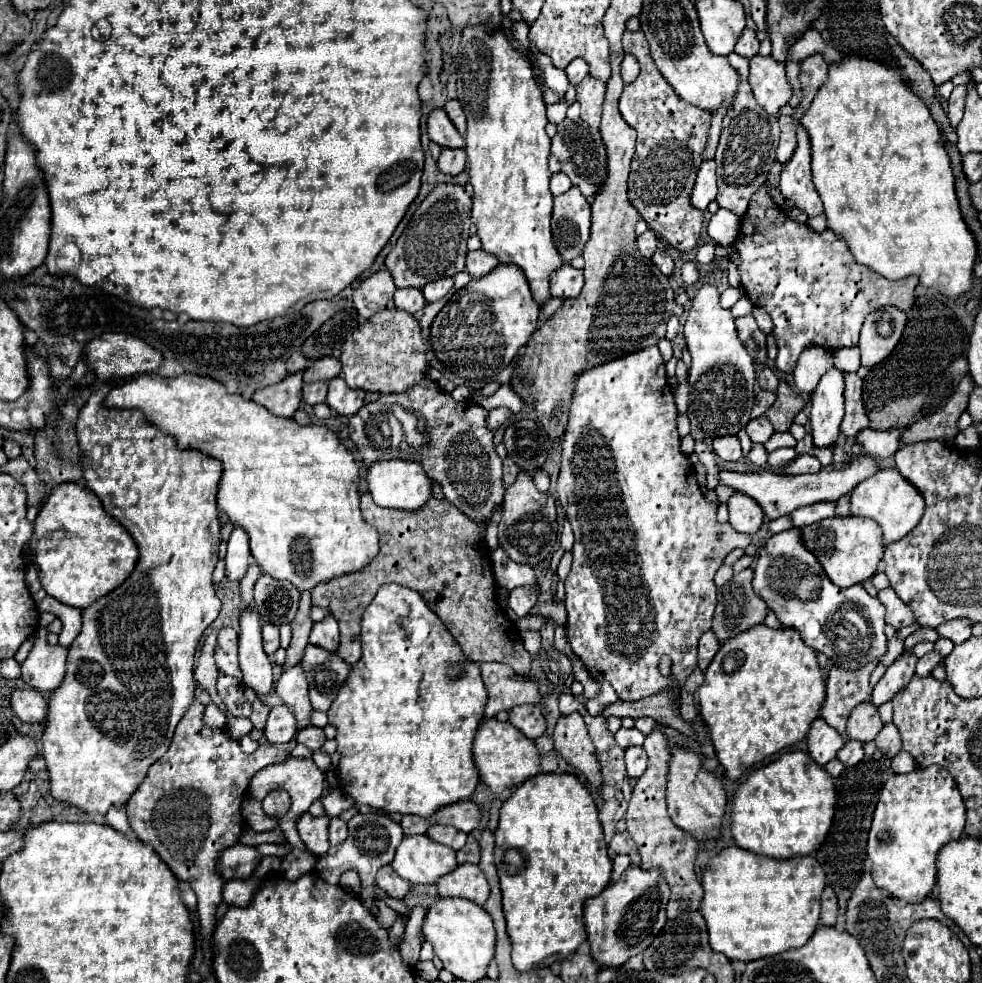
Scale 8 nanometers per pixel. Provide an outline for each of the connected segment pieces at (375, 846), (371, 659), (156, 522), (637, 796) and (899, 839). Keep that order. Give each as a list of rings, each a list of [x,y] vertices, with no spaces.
[[[356,813],[350,821],[348,821],[348,839],[338,845],[336,849],[330,849],[324,857],[318,859],[316,865],[316,875],[324,881],[328,881],[330,885],[338,885],[338,879],[344,871],[354,869],[360,875],[360,901],[364,901],[364,907],[378,917],[378,907],[376,907],[376,873],[380,867],[390,865],[396,853],[396,847],[402,841],[402,829],[398,823],[394,823],[388,815],[380,815],[380,813]]]
[[[382,585],[378,595],[366,607],[364,617],[362,617],[362,659],[354,665],[350,679],[340,687],[340,693],[338,693],[336,701],[332,703],[330,711],[328,711],[330,723],[338,729],[338,733],[336,733],[338,753],[340,753],[338,773],[340,773],[342,789],[356,803],[364,803],[364,805],[370,805],[370,807],[376,807],[376,809],[384,809],[386,813],[420,815],[420,817],[430,817],[432,813],[436,813],[436,809],[442,809],[444,805],[468,799],[474,793],[474,789],[476,789],[476,785],[480,781],[478,767],[476,767],[474,755],[472,755],[472,743],[474,743],[474,735],[476,735],[476,731],[478,731],[478,727],[480,727],[480,723],[484,719],[486,701],[488,701],[488,691],[486,691],[482,675],[480,675],[480,665],[474,663],[474,661],[468,661],[462,655],[460,645],[456,645],[454,637],[448,633],[448,629],[436,617],[436,613],[432,613],[428,609],[424,599],[416,591],[412,591],[408,587]]]
[[[98,389],[90,395],[90,399],[82,405],[78,419],[76,419],[76,437],[78,437],[78,447],[80,447],[80,463],[82,469],[86,471],[86,487],[98,495],[102,501],[104,509],[118,519],[126,531],[134,537],[140,549],[140,561],[134,569],[134,573],[112,593],[100,597],[94,605],[82,611],[82,631],[70,645],[68,653],[68,663],[66,663],[66,679],[64,683],[50,693],[48,701],[48,723],[44,725],[44,737],[42,737],[42,757],[46,759],[48,775],[50,775],[50,793],[56,801],[76,807],[84,813],[100,813],[106,815],[110,807],[122,807],[134,793],[134,789],[144,781],[148,767],[156,763],[166,751],[172,741],[174,729],[178,721],[184,717],[188,705],[194,701],[194,687],[196,681],[192,677],[194,671],[194,655],[198,641],[202,633],[206,631],[208,625],[218,617],[220,613],[220,599],[214,593],[214,583],[212,583],[212,571],[218,563],[218,545],[220,545],[220,513],[216,507],[216,493],[218,493],[218,483],[220,483],[220,473],[222,465],[214,457],[208,457],[200,453],[198,449],[180,449],[176,445],[176,437],[170,433],[164,433],[156,429],[156,425],[148,423],[148,419],[134,409],[108,409],[104,405],[106,389]]]
[[[652,731],[644,741],[644,751],[648,753],[648,769],[646,773],[636,781],[628,811],[626,811],[626,829],[636,841],[640,855],[642,855],[642,867],[652,869],[660,867],[662,875],[668,879],[668,885],[672,889],[672,897],[668,903],[668,919],[676,919],[684,911],[696,911],[702,901],[702,885],[694,871],[694,861],[700,851],[698,841],[678,829],[666,809],[666,773],[668,773],[668,747],[666,747],[666,735],[662,731]]]
[[[920,767],[906,775],[892,775],[880,793],[868,835],[868,857],[872,861],[872,877],[876,887],[886,889],[892,897],[906,903],[918,903],[924,901],[924,897],[930,897],[936,885],[936,857],[946,843],[962,837],[964,823],[966,807],[962,795],[956,781],[944,767]]]

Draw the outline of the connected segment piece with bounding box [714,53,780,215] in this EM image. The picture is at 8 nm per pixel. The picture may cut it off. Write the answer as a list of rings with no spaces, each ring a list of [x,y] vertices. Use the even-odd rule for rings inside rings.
[[[736,53],[728,55],[730,65],[740,73],[740,89],[736,91],[736,101],[732,103],[732,123],[722,129],[720,145],[716,149],[716,177],[718,177],[718,205],[732,211],[734,215],[744,215],[750,197],[766,181],[772,163],[776,161],[776,147],[780,141],[778,119],[764,113],[756,103],[752,89],[748,85],[748,59]]]

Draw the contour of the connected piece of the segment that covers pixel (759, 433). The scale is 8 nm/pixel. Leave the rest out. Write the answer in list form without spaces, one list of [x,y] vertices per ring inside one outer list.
[[[762,415],[762,417],[754,419],[754,421],[750,421],[750,423],[746,425],[746,431],[748,431],[752,443],[766,443],[766,441],[770,439],[770,435],[774,433],[774,427],[772,427],[772,423],[768,421],[768,417]]]

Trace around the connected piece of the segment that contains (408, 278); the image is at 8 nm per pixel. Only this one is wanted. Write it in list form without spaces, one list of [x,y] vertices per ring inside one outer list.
[[[438,185],[414,211],[410,219],[410,227],[404,229],[402,237],[386,257],[386,269],[394,277],[398,289],[402,287],[416,287],[422,289],[426,283],[454,277],[456,273],[464,271],[466,265],[466,239],[470,221],[472,199],[460,185]]]

